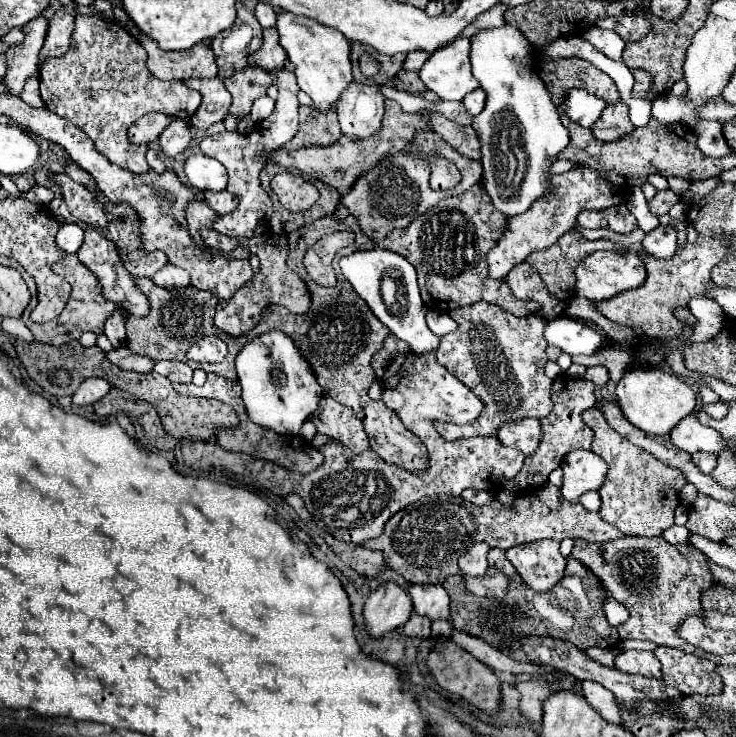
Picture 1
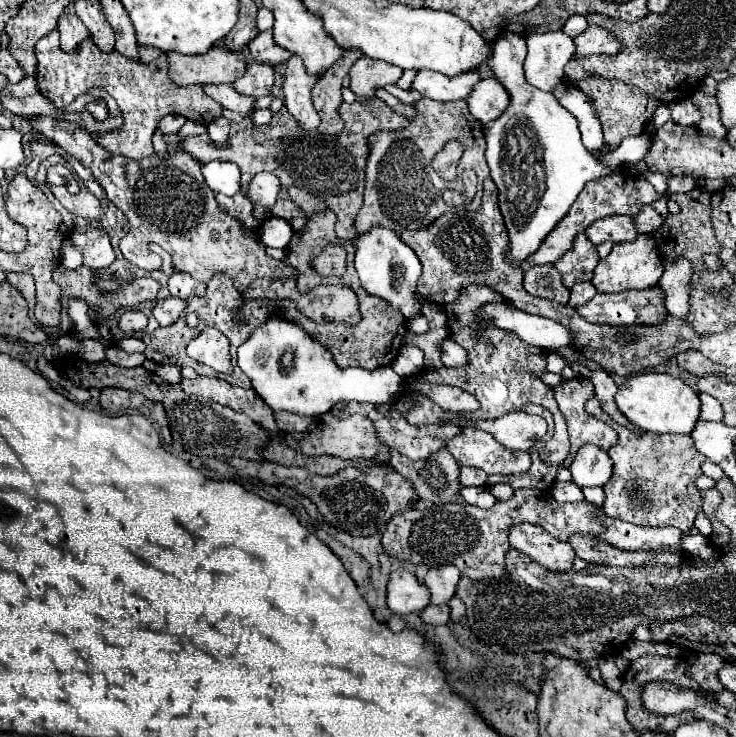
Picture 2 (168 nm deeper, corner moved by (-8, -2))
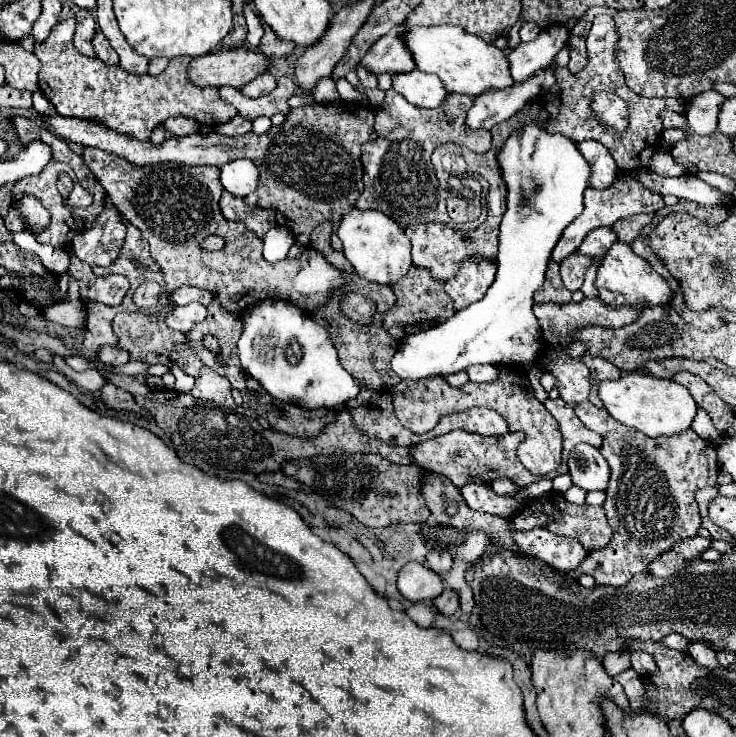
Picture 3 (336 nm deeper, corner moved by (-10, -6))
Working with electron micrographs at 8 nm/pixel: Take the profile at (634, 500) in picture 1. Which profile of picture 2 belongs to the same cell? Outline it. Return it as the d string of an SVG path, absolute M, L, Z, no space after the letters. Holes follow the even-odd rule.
M597 398L589 400L585 404L585 410L591 416L595 416L595 418L603 420L605 424L609 424L619 436L617 444L607 450L607 454L613 460L613 476L603 486L605 494L607 494L603 510L613 518L631 522L631 524L639 524L639 526L675 526L681 532L689 532L691 526L693 526L695 514L701 508L701 494L695 488L695 480L701 476L701 464L705 462L705 456L701 456L693 448L693 440L691 440L690 435L651 434L651 432L649 434L647 432L645 434L635 434L635 432L631 432L631 430L627 430L627 428L623 428L619 424L613 424L613 418L609 418L607 412L601 410Z

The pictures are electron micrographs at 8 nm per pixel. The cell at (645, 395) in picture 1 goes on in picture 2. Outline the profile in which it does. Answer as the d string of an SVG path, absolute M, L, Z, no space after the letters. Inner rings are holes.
M641 372L625 378L615 394L615 402L635 426L655 434L689 434L699 418L701 406L701 400L691 386L679 378L657 372Z

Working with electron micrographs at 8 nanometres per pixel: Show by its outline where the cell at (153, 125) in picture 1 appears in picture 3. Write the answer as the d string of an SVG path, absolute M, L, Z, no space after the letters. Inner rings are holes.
M177 116L177 118L167 118L163 122L163 126L173 132L173 134L195 134L199 132L199 122L197 120L191 120L191 118L183 118L183 116Z

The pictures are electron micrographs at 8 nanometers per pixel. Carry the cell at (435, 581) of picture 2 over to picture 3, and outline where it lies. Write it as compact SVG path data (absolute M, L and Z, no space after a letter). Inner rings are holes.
M443 548L443 550L431 550L431 552L427 554L427 562L425 562L425 564L427 564L431 570L435 570L435 572L445 574L445 572L451 568L453 560L451 560L449 550Z

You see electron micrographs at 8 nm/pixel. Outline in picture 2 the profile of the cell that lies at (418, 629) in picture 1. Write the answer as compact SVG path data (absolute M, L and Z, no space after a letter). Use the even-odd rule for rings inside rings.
M429 604L423 612L421 612L421 620L429 626L443 626L449 622L449 606L441 604L441 606L433 606Z

